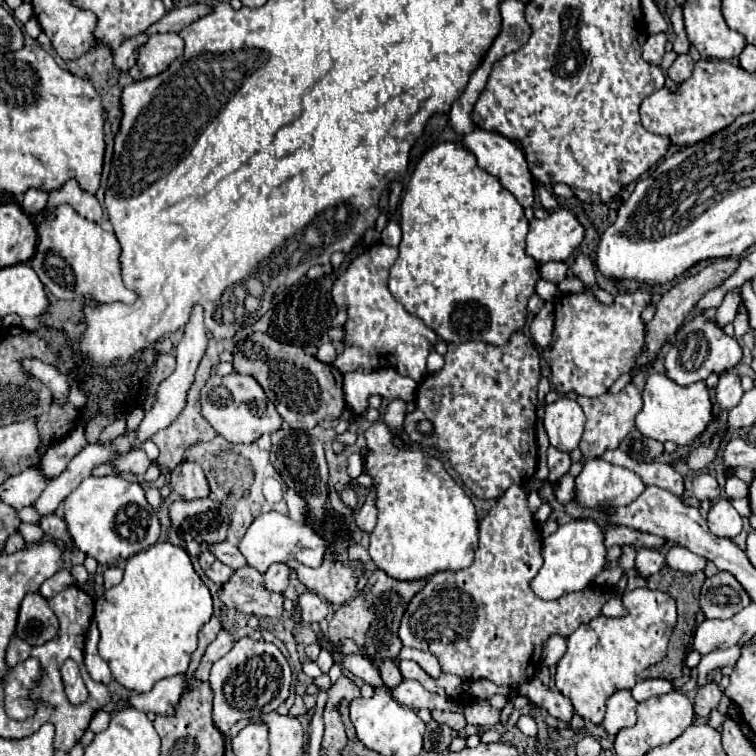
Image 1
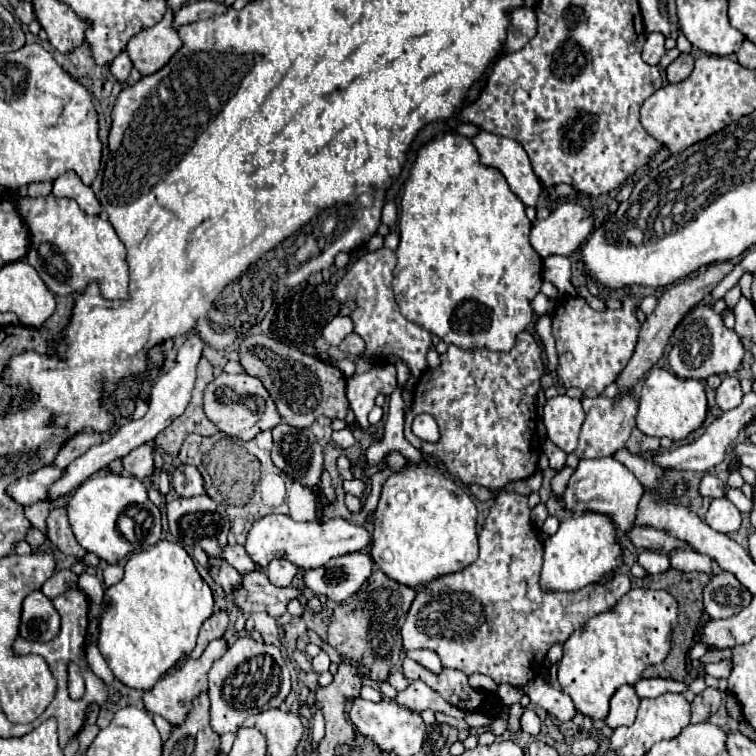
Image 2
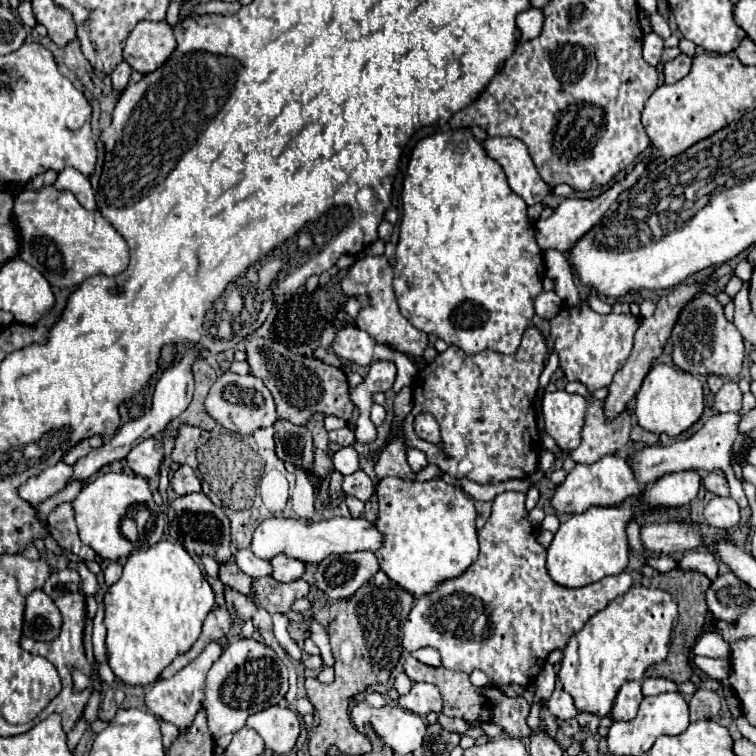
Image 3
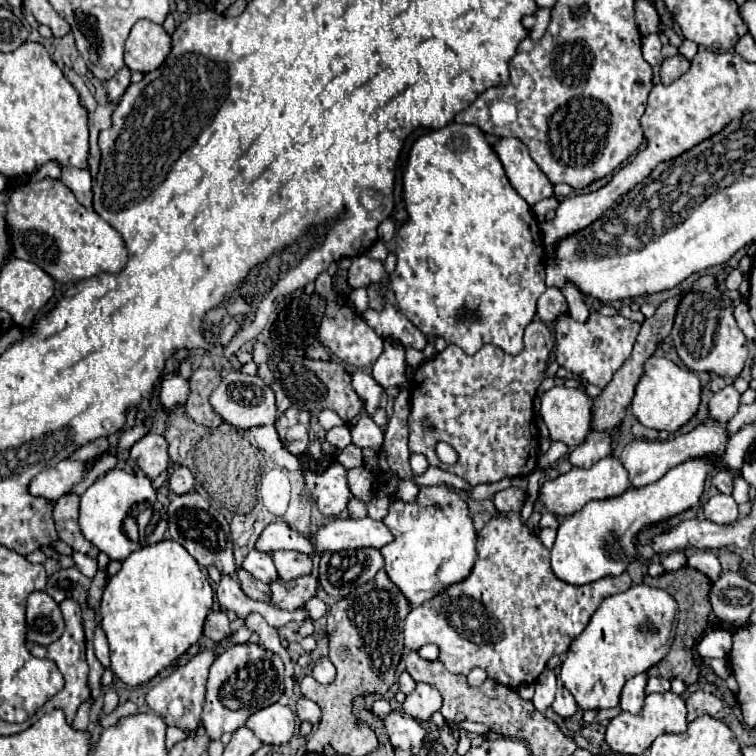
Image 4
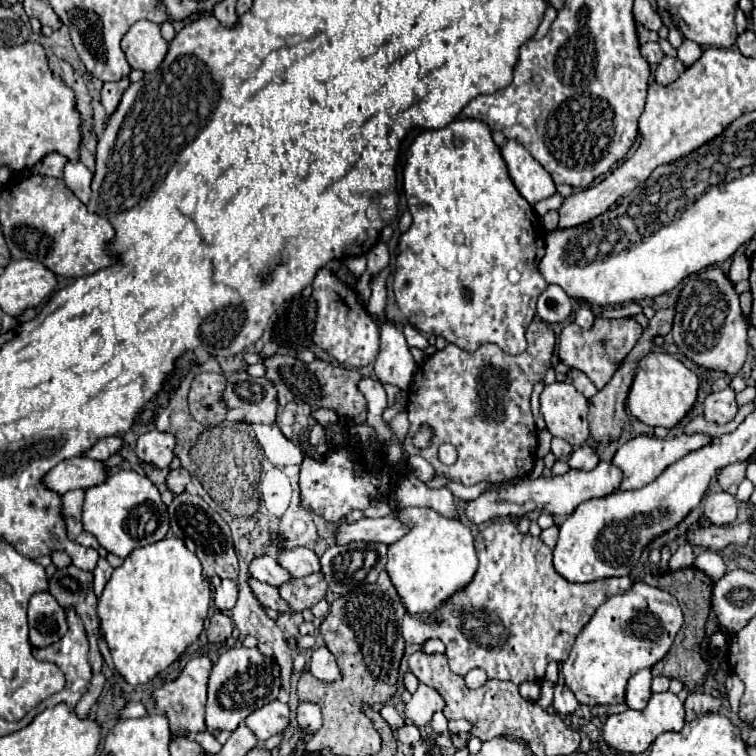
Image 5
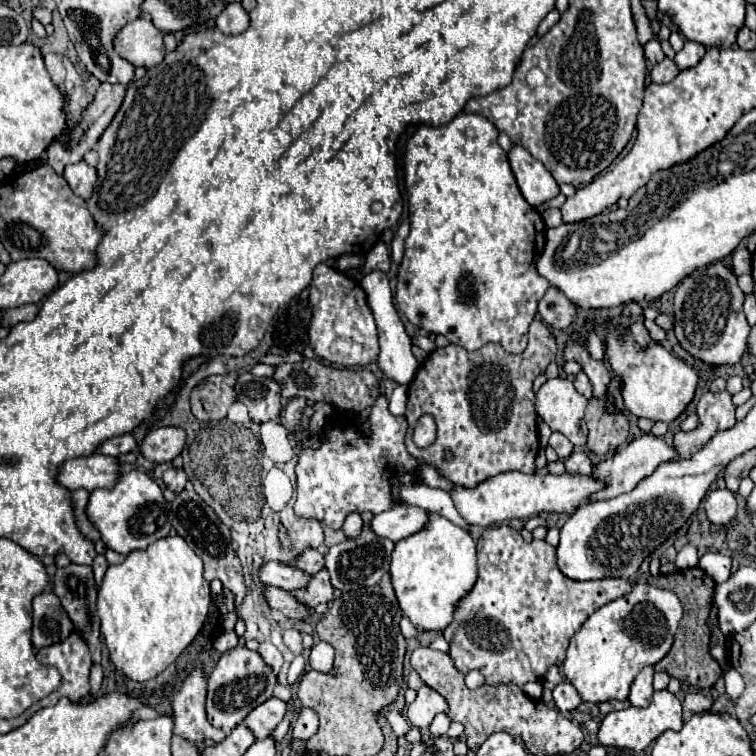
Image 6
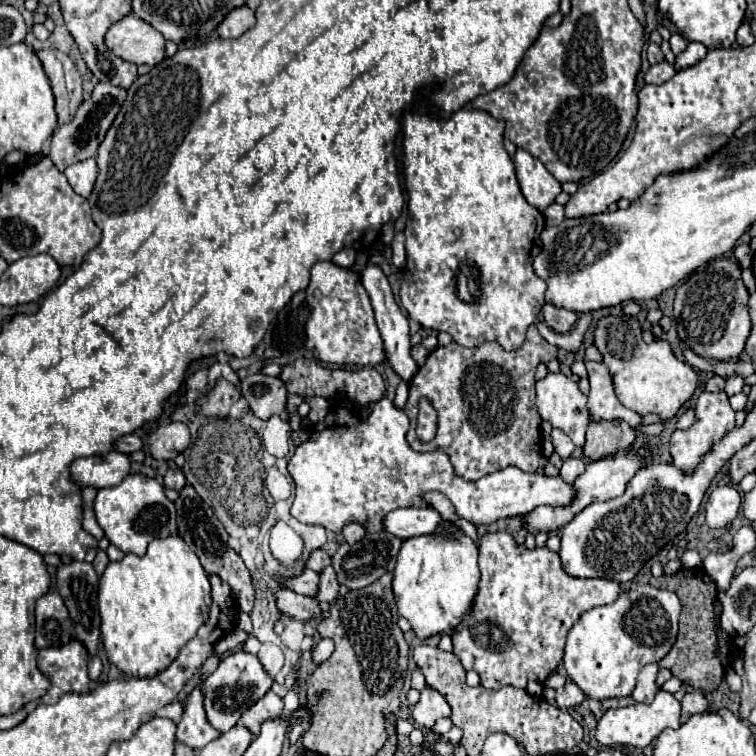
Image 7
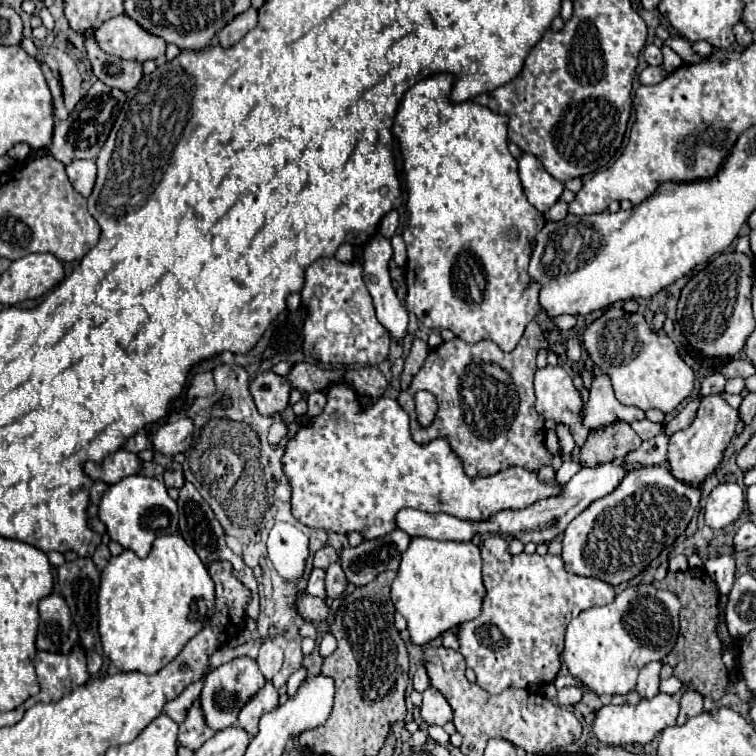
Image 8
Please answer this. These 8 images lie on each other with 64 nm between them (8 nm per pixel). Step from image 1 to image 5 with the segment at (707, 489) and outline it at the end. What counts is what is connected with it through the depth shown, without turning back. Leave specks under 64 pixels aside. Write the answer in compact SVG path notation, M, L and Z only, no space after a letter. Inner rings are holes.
M742 462L742 464L730 464L726 468L722 468L718 472L718 484L722 486L724 492L728 494L736 494L736 488L738 484L744 480L746 476L746 464L748 462Z

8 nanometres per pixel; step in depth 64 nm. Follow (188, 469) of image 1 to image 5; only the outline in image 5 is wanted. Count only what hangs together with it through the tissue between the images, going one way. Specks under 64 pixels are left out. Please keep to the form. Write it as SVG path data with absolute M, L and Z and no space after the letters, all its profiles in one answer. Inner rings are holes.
M178 468L178 470L170 470L168 478L166 478L166 486L170 492L174 494L182 494L186 490L186 484L190 482L190 474L184 470L184 468Z

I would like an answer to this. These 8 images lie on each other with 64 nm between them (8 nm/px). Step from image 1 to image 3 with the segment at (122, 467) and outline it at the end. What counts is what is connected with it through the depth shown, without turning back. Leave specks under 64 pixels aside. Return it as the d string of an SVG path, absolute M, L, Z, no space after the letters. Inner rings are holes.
M148 438L140 442L126 456L126 468L146 480L158 476L160 462L162 462L162 440L160 438Z

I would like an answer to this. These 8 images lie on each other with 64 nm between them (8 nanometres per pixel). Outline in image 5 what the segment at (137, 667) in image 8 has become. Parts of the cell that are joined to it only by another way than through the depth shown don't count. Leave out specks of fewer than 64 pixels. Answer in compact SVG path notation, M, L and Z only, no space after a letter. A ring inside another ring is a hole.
M164 538L156 544L136 548L120 568L112 572L102 598L98 600L100 632L108 642L116 672L132 686L146 684L160 672L164 672L190 644L194 644L204 630L204 620L212 602L212 590L208 578L202 574L200 560L184 548L182 540Z

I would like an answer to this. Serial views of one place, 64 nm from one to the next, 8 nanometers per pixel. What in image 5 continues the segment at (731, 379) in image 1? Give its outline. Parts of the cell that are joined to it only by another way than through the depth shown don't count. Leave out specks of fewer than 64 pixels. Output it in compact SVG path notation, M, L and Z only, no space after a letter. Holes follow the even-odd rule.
M730 386L720 390L720 392L712 392L704 400L704 418L708 422L726 424L736 416L736 412L738 412L736 392Z

